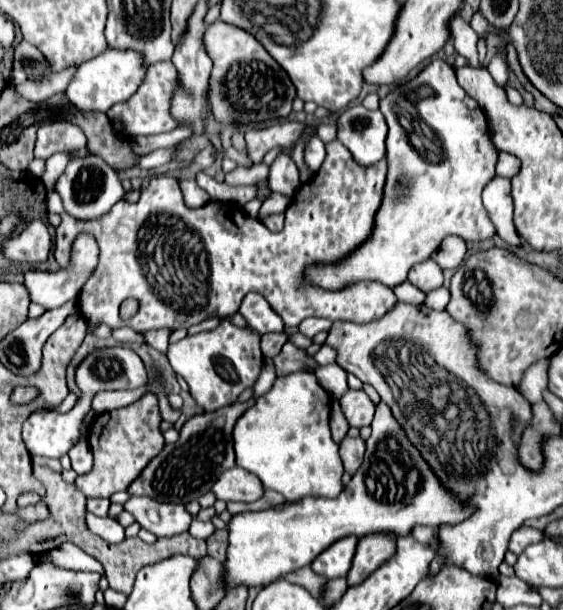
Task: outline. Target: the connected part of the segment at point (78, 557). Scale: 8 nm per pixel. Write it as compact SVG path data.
M63 543L57 549L51 549L43 555L37 557L37 561L45 561L45 563L53 563L61 569L73 569L73 571L95 571L99 575L105 573L105 569L101 567L101 563L95 557L89 557L83 549L79 549L73 543Z

